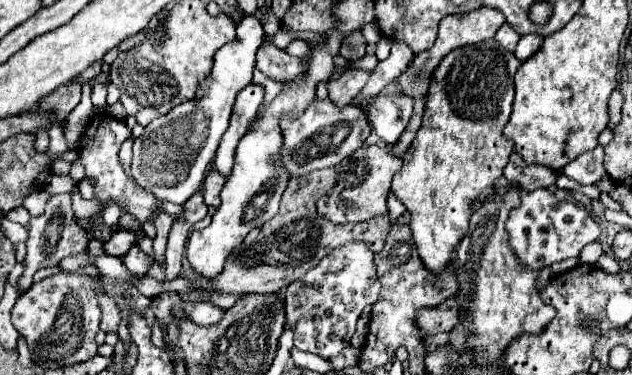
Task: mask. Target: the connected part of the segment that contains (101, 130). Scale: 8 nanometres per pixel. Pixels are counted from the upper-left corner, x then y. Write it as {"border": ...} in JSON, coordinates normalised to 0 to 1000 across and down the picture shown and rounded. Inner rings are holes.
{"border":[[[161,301],[161,307],[149,307],[146,323],[136,333],[133,355],[130,355],[130,371],[127,371],[127,387],[123,387],[123,419],[136,451],[136,477],[142,483],[142,493],[149,499],[149,525],[161,541],[161,552],[168,552],[171,541],[184,541],[190,552],[193,568],[203,568],[212,579],[215,595],[228,595],[234,589],[241,573],[247,573],[247,611],[250,611],[250,627],[247,627],[247,680],[256,691],[259,669],[263,669],[263,643],[266,643],[266,621],[278,589],[278,573],[266,573],[259,563],[250,563],[253,557],[253,536],[237,520],[231,504],[218,499],[212,488],[212,477],[206,467],[196,461],[190,429],[187,429],[187,397],[190,387],[209,365],[209,349],[203,344],[199,323],[196,317],[184,317],[171,301]]]}

